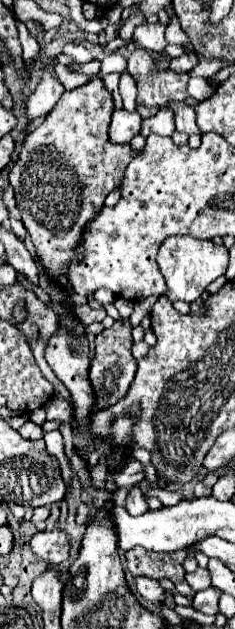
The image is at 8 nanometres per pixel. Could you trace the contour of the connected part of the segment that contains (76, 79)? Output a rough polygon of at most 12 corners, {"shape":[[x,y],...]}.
{"shape":[[63,64],[55,72],[65,90],[87,84],[87,76],[69,72]]}

